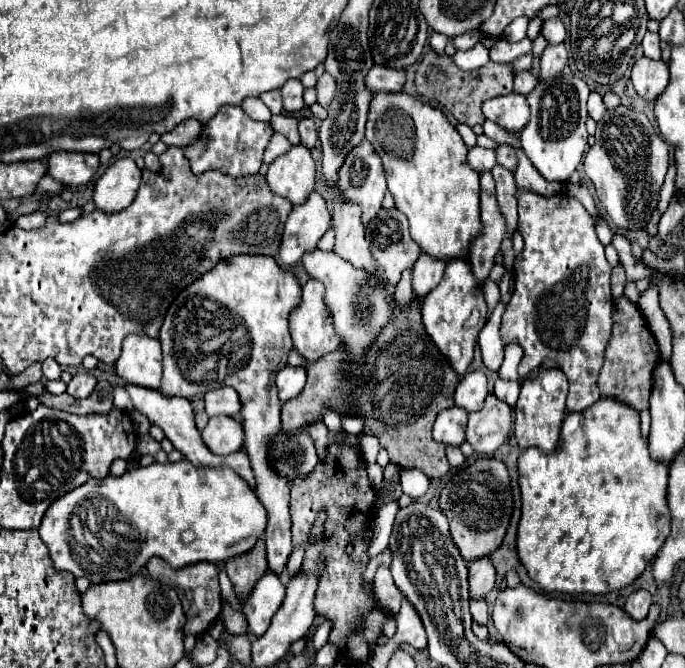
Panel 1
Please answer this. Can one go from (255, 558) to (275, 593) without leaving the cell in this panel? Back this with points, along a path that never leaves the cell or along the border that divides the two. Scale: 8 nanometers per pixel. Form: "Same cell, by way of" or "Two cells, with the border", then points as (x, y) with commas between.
Two cells, with the border (223, 568), (227, 571), (236, 594), (242, 598), (246, 598), (250, 594), (251, 587), (268, 570)

